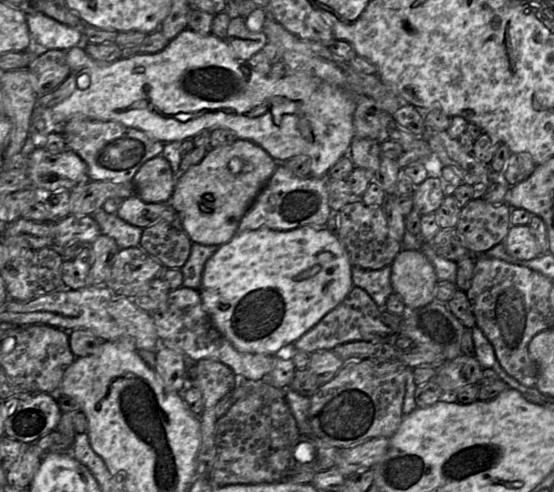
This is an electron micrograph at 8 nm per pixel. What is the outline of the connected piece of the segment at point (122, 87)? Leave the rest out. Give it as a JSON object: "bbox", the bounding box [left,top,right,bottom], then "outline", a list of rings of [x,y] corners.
{"bbox":[41,29,359,178],"outline":[[[186,29],[158,53],[137,54],[112,63],[96,61],[78,46],[64,52],[71,72],[83,74],[77,80],[78,90],[56,106],[47,108],[41,116],[50,133],[62,134],[65,124],[76,115],[119,122],[163,143],[182,141],[202,130],[225,128],[238,138],[262,147],[278,163],[298,155],[307,156],[312,175],[320,178],[325,178],[329,169],[341,157],[348,155],[355,137],[353,117],[357,104],[354,95],[359,94],[351,94],[306,74],[289,72],[280,79],[262,75],[248,66],[246,61],[237,59],[225,39],[211,33],[201,35]]]}

